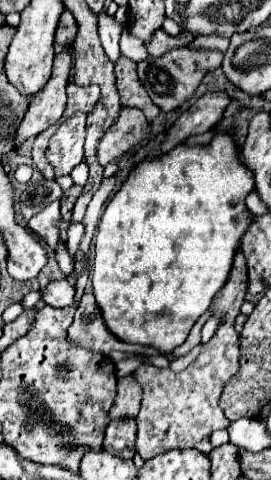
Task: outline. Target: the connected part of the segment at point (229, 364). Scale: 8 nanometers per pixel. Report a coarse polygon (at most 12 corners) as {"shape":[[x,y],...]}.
{"shape":[[238,249],[222,319],[180,373],[144,363],[142,459],[196,447],[230,425],[218,405],[240,363],[234,319],[248,291]]}

